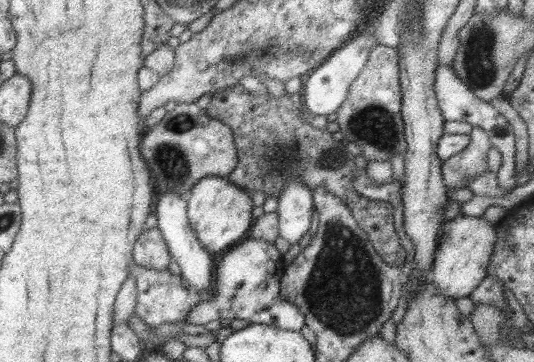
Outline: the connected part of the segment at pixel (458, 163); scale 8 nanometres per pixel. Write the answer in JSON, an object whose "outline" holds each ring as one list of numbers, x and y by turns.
{"outline":[[474,128,469,138,464,150,440,164,441,176,448,189,464,188,470,178,487,170,486,155,491,147,488,136,480,128]]}

